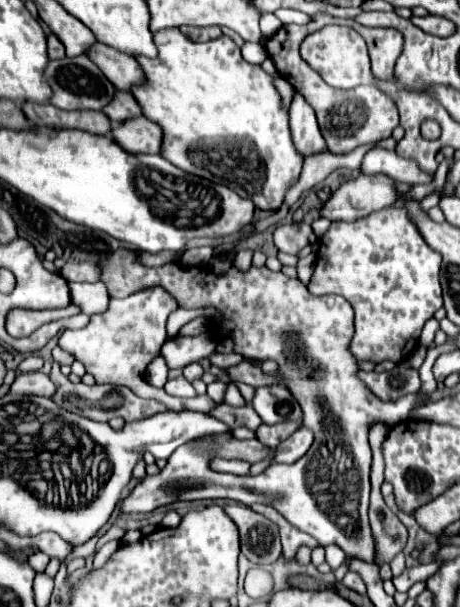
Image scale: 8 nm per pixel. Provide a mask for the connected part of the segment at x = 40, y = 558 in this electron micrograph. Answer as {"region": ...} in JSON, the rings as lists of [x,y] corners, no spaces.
{"region":[[[37,551],[37,553],[33,553],[33,555],[29,557],[29,563],[31,563],[31,567],[33,567],[35,573],[43,573],[45,567],[47,567],[47,563],[49,563],[49,557],[47,557],[45,553]]]}

